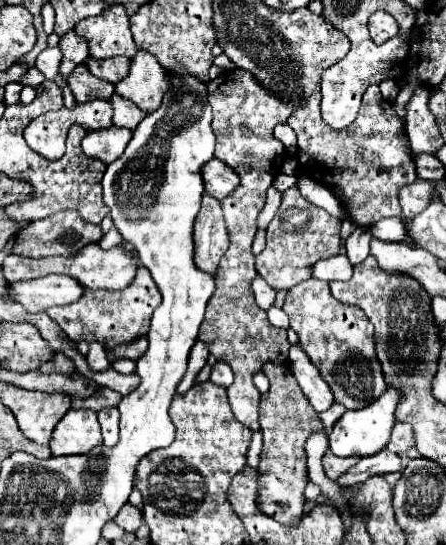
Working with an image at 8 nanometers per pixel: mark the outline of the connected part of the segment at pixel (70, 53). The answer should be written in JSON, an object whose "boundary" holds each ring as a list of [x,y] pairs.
{"boundary":[[[68,31],[64,37],[60,37],[58,49],[62,53],[62,61],[60,61],[60,75],[66,79],[72,69],[80,63],[84,63],[88,59],[88,45],[86,39]]]}

